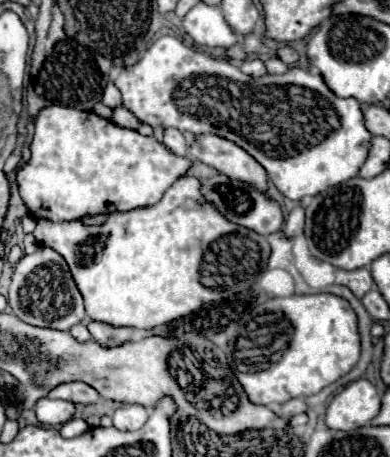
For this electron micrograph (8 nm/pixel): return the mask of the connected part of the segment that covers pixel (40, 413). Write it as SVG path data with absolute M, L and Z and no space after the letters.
M39 399L35 405L35 413L41 425L45 427L61 427L75 415L75 405L69 401L55 401L55 399Z

